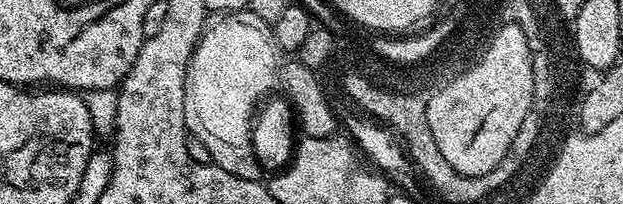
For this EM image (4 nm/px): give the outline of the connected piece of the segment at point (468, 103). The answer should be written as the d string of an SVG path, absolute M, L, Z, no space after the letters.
M503 32L502 39L494 42L492 56L487 56L486 62L478 66L474 74L469 74L468 80L455 83L452 89L434 96L432 106L427 108L428 126L441 155L456 173L463 174L464 177L482 177L485 173L496 169L502 159L502 149L510 146L512 131L518 130L520 116L526 114L528 64L522 46L518 33Z

